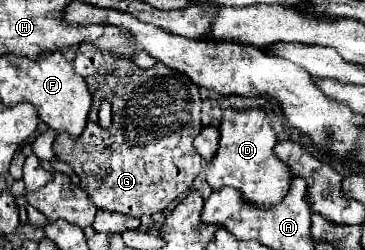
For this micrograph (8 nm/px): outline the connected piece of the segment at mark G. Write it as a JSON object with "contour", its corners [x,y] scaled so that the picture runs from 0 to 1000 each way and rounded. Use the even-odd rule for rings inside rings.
{"contour":[[[222,172],[222,180],[216,180],[216,204],[211,204],[211,228],[205,228],[200,268],[205,268],[205,284],[233,316],[244,372],[255,372],[255,412],[249,412],[238,508],[233,508],[233,524],[227,524],[222,548],[189,548],[189,540],[178,540],[178,532],[173,532],[173,540],[162,532],[162,540],[151,548],[151,572],[145,572],[145,612],[151,612],[151,628],[156,628],[162,644],[184,652],[184,660],[216,700],[216,716],[222,716],[216,748],[244,772],[244,788],[249,788],[249,804],[266,820],[266,836],[321,844],[321,852],[364,860],[364,868],[386,868],[386,860],[397,860],[397,852],[403,852],[403,860],[419,860],[419,852],[452,844],[496,772],[518,764],[518,748],[529,740],[534,708],[540,708],[540,700],[551,692],[551,676],[556,676],[556,668],[551,668],[551,628],[545,628],[545,612],[540,612],[534,588],[529,588],[529,556],[534,556],[534,548],[545,540],[545,524],[551,524],[551,412],[556,412],[556,396],[551,396],[551,380],[545,380],[545,348],[529,340],[529,324],[518,324],[501,292],[482,292],[441,252],[430,252],[403,280],[389,276],[381,260],[370,260],[364,244],[321,236],[321,228],[310,228],[296,204],[271,196],[271,188],[249,180],[249,172]],[[282,396],[304,412],[304,476],[310,476],[310,484],[304,484],[299,508],[271,508],[266,444],[271,444],[271,420],[277,420]]]}

